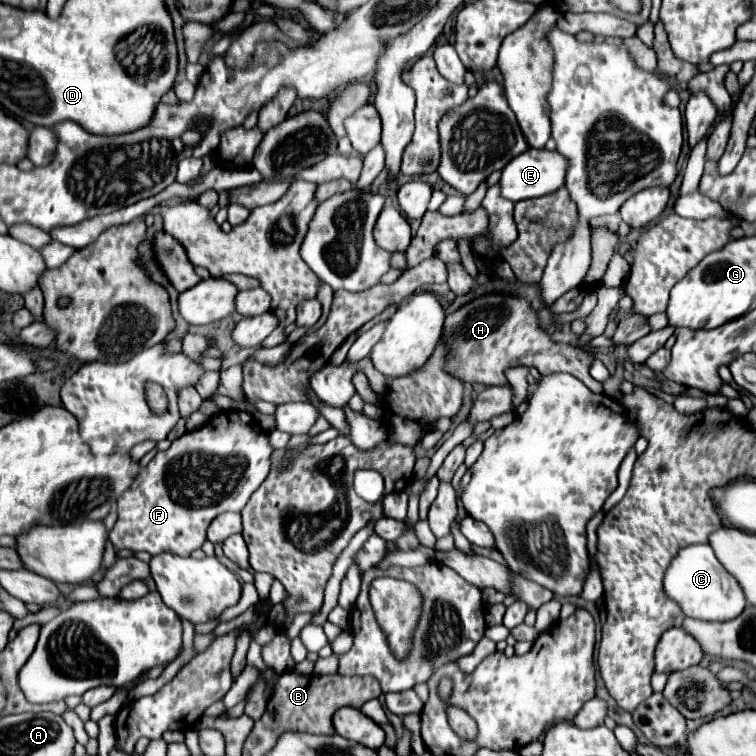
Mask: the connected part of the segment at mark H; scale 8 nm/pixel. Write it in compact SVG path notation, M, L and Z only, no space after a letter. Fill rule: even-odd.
M484 295L464 305L462 309L450 313L444 321L442 341L450 345L450 357L446 369L468 383L484 383L484 385L506 385L504 371L516 365L532 365L542 375L548 373L570 373L580 379L594 393L602 393L602 387L590 375L590 365L596 359L594 353L556 343L548 337L548 333L538 325L536 311L520 297L506 295Z

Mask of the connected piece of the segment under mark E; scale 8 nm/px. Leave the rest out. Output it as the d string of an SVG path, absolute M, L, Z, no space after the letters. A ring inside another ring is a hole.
M526 149L518 157L514 157L502 171L502 197L510 201L524 201L524 199L534 199L542 197L548 193L554 193L556 189L564 187L564 173L568 171L568 159L556 151L548 149Z

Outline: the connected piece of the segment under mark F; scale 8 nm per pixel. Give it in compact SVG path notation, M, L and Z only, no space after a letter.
M222 411L222 413L214 415L204 427L200 427L200 429L196 429L196 431L190 431L190 433L184 433L182 437L178 437L176 441L172 441L172 445L170 445L166 451L158 451L158 453L154 455L154 459L152 459L146 467L142 467L140 475L134 479L134 483L132 483L132 485L124 491L124 495L118 499L118 519L116 519L114 529L110 531L110 541L114 543L116 549L148 551L150 555L158 555L158 553L168 551L168 553L174 553L174 555L180 555L180 557L190 557L190 553L196 551L196 549L200 549L202 543L206 541L206 529L208 529L208 525L212 523L212 519L214 519L216 515L220 515L220 513L224 513L224 511L236 511L236 513L240 513L240 511L244 509L244 505L248 503L250 495L252 495L252 493L260 487L260 483L268 477L270 465L272 465L272 461L270 461L272 453L274 453L274 449L272 449L272 445L270 445L270 441L268 441L268 433L256 423L256 419L254 419L252 413L236 411L236 415L234 415L234 413L230 413L230 411Z

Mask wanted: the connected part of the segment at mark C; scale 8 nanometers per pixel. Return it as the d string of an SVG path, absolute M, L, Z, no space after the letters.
M710 545L684 547L668 565L664 575L664 593L676 601L686 617L700 621L728 621L746 607L746 597L736 579L722 567Z

